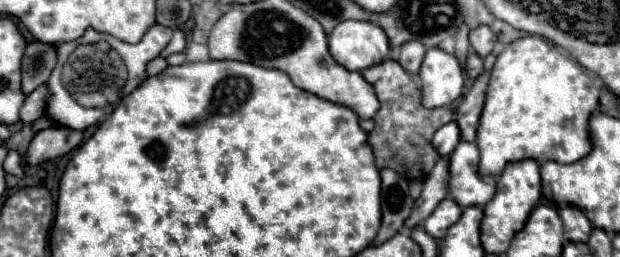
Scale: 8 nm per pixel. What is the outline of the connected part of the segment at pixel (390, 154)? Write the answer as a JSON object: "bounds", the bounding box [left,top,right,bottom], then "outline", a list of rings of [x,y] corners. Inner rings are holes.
{"bounds":[362,61,454,181],"outline":[[[384,61],[380,65],[368,67],[362,71],[362,75],[368,83],[372,83],[380,101],[380,109],[374,115],[376,127],[368,135],[368,141],[376,155],[378,169],[388,167],[408,181],[424,181],[430,169],[434,167],[436,159],[440,157],[432,147],[432,135],[436,133],[436,129],[454,119],[452,111],[448,107],[426,109],[422,105],[418,81],[412,75],[408,75],[396,61]]]}

